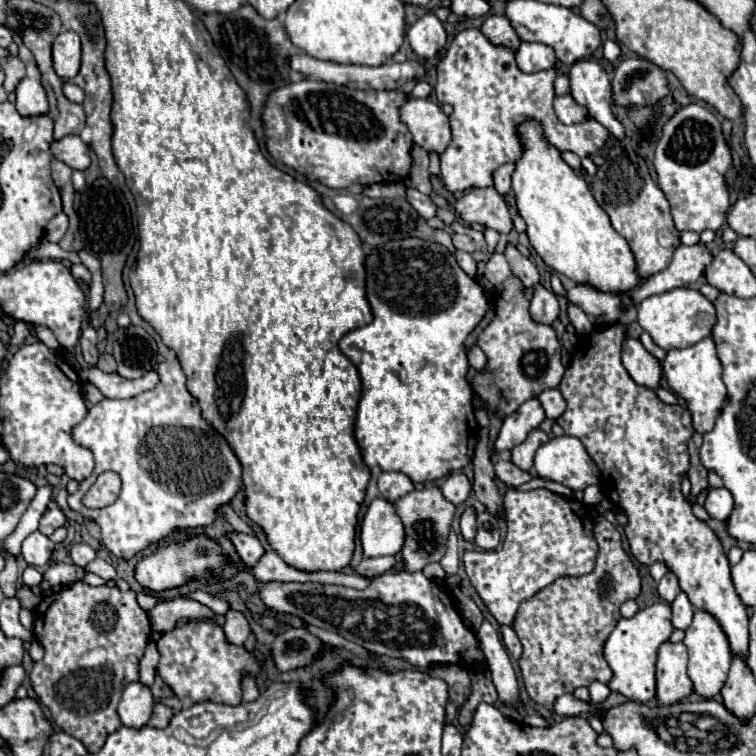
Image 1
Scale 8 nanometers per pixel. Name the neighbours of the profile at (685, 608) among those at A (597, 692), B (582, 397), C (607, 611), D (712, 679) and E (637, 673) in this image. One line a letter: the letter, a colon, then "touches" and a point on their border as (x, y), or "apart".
A: apart
B: touches (688, 598)
C: apart
D: touches (692, 620)
E: touches (672, 616)

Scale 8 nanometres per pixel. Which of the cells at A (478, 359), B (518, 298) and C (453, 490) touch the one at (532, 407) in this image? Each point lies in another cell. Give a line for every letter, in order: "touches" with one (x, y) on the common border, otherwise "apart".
A: apart
B: touches (520, 406)
C: apart

